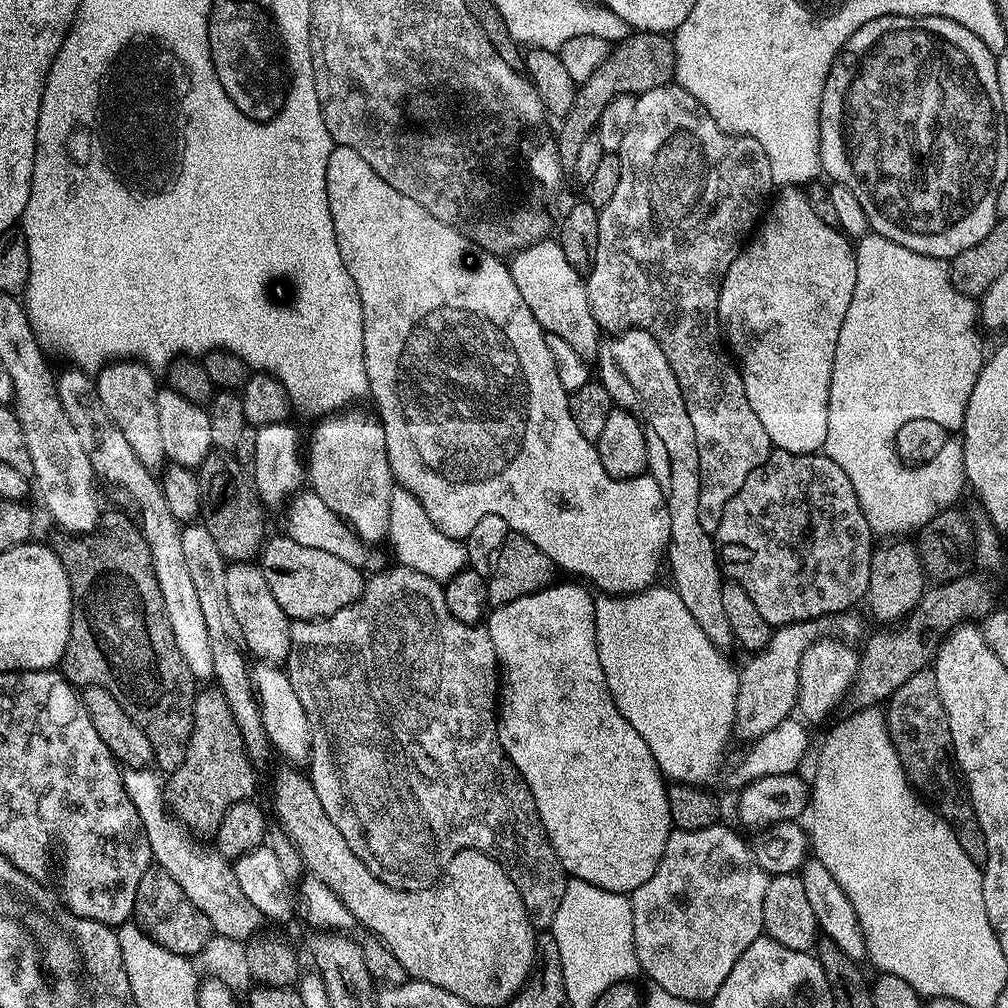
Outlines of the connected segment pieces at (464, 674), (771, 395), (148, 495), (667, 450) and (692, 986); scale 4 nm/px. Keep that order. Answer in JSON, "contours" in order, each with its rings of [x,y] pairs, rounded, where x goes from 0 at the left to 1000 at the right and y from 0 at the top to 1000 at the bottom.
{"contours":[[[[392,563],[374,571],[366,570],[361,587],[347,601],[339,601],[339,605],[319,611],[316,615],[291,615],[287,618],[288,643],[284,666],[288,681],[292,681],[292,688],[296,688],[296,696],[300,696],[300,704],[304,704],[310,725],[310,744],[304,755],[304,766],[312,780],[312,788],[315,788],[319,804],[323,804],[327,815],[331,815],[339,831],[343,831],[343,839],[347,839],[359,859],[363,859],[371,871],[383,875],[383,879],[400,885],[423,883],[441,868],[450,847],[458,843],[474,843],[490,851],[490,855],[502,863],[506,875],[514,879],[514,887],[518,887],[518,895],[528,920],[533,923],[547,922],[550,907],[554,907],[554,899],[558,899],[558,887],[562,887],[564,870],[558,855],[554,855],[554,847],[550,847],[546,831],[538,819],[534,800],[530,796],[530,788],[526,788],[526,780],[522,780],[518,768],[508,759],[494,732],[494,656],[490,637],[486,637],[483,622],[454,617],[454,613],[442,605],[438,576],[423,573],[423,569],[415,569],[415,565]]],[[[775,186],[752,223],[752,232],[747,233],[734,247],[732,256],[724,260],[712,296],[716,332],[725,352],[732,355],[740,399],[744,399],[752,419],[756,419],[756,427],[760,427],[767,444],[788,450],[813,449],[816,445],[828,337],[831,327],[835,327],[835,313],[843,305],[848,283],[849,252],[842,235],[832,226],[819,224],[819,220],[804,208],[802,195],[793,186]]],[[[67,363],[63,370],[57,372],[56,386],[58,395],[62,395],[62,407],[65,407],[65,412],[69,414],[69,420],[73,422],[81,438],[81,446],[85,446],[85,454],[89,454],[91,469],[102,479],[104,476],[105,479],[120,484],[139,511],[137,523],[145,542],[149,544],[153,569],[157,573],[157,585],[161,585],[161,597],[165,613],[169,617],[169,625],[173,629],[173,637],[177,641],[177,649],[181,649],[191,672],[209,672],[208,633],[204,633],[204,617],[200,613],[196,589],[192,586],[192,576],[185,563],[185,553],[181,550],[181,520],[173,514],[173,510],[169,510],[158,475],[153,471],[152,465],[137,458],[137,450],[129,446],[129,438],[125,438],[121,427],[113,423],[109,411],[105,411],[105,403],[101,403],[101,395],[97,395],[94,376],[86,368]]],[[[622,325],[620,329],[612,329],[603,331],[595,338],[595,345],[591,348],[590,364],[595,364],[593,376],[595,380],[601,383],[601,387],[605,387],[605,395],[608,402],[613,405],[620,405],[622,409],[629,409],[635,415],[635,422],[639,425],[641,431],[641,442],[643,443],[643,468],[651,475],[653,482],[657,482],[657,494],[661,494],[665,501],[665,530],[663,531],[663,547],[661,549],[661,563],[667,566],[666,582],[670,583],[673,593],[677,593],[677,597],[681,600],[681,605],[685,605],[685,609],[688,613],[688,617],[692,617],[692,621],[696,621],[696,626],[704,633],[704,637],[709,643],[722,645],[727,642],[726,626],[724,625],[724,616],[720,613],[720,608],[716,602],[716,564],[710,547],[710,537],[707,530],[696,526],[695,517],[692,514],[692,490],[694,489],[694,463],[692,462],[692,446],[690,445],[690,436],[688,435],[688,422],[685,420],[685,411],[681,411],[681,399],[677,399],[677,387],[673,383],[673,375],[669,375],[669,367],[665,367],[665,359],[661,359],[661,351],[657,351],[657,343],[653,343],[653,339],[644,329],[636,325]]],[[[711,815],[708,819],[700,819],[700,823],[677,823],[670,822],[661,831],[661,843],[653,855],[653,863],[637,875],[625,887],[627,895],[627,910],[629,911],[629,942],[635,955],[635,963],[641,969],[648,972],[650,979],[661,986],[669,986],[669,990],[677,990],[693,997],[695,994],[704,994],[708,986],[716,979],[716,974],[724,967],[724,962],[728,962],[728,954],[736,950],[736,945],[743,940],[744,935],[748,935],[758,925],[758,912],[756,911],[756,895],[760,895],[760,879],[764,869],[758,865],[756,859],[750,853],[749,844],[742,839],[741,835],[733,829],[726,821],[721,821],[718,815]]]]}

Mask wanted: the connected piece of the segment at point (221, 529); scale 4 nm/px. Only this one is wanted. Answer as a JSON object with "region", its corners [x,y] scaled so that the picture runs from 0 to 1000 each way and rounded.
{"region":[[[212,446],[198,460],[194,468],[198,483],[198,512],[208,526],[216,546],[220,546],[223,557],[246,558],[258,547],[264,535],[262,510],[258,506],[260,497],[255,491],[251,473],[234,457],[226,446]]]}

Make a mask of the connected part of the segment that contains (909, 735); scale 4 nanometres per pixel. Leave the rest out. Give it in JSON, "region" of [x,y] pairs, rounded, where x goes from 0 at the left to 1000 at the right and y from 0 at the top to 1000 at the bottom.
{"region":[[[920,662],[899,673],[899,677],[895,677],[895,681],[891,681],[879,696],[876,707],[887,744],[893,751],[899,752],[897,765],[902,778],[942,818],[954,843],[958,843],[964,854],[974,859],[980,853],[978,827],[974,827],[972,816],[968,813],[960,779],[956,777],[956,768],[944,745],[942,716],[931,688],[928,666]]]}

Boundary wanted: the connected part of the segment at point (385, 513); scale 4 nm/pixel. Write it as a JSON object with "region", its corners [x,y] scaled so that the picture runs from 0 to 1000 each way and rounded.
{"region":[[[329,411],[318,419],[317,423],[313,427],[313,434],[310,437],[310,446],[308,448],[308,456],[305,455],[305,475],[310,475],[308,480],[309,487],[315,490],[315,494],[319,494],[319,498],[323,498],[323,502],[327,502],[327,506],[331,510],[337,513],[342,520],[353,530],[354,533],[362,541],[373,540],[378,535],[379,537],[385,531],[385,523],[387,522],[387,494],[389,493],[389,485],[391,483],[391,477],[389,474],[389,467],[387,466],[387,454],[385,453],[385,447],[383,446],[383,431],[381,430],[380,423],[372,416],[364,417],[361,413],[341,413],[345,411]]]}

